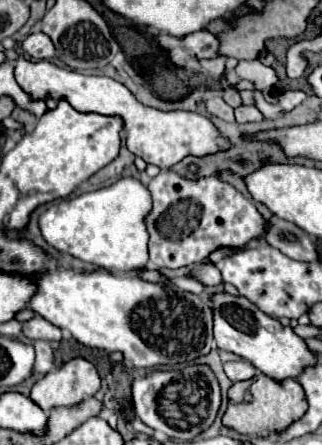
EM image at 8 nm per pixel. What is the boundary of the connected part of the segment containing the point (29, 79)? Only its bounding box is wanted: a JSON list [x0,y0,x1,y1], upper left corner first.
[16,61,228,169]

